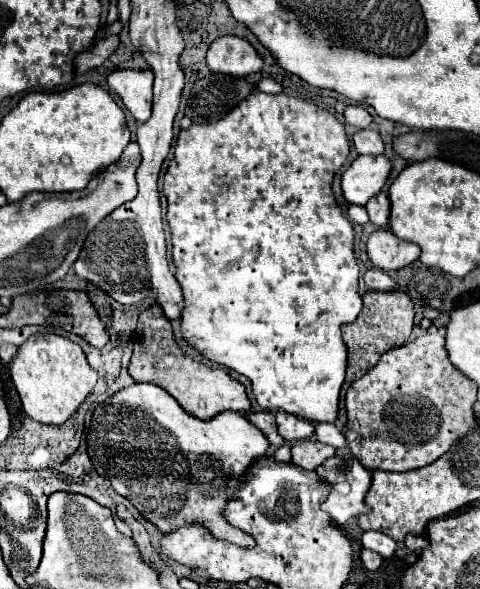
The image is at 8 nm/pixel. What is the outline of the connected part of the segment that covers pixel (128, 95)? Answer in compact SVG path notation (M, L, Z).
M115 70L107 76L111 90L119 94L125 108L137 122L145 122L151 116L153 100L153 72L147 70Z

